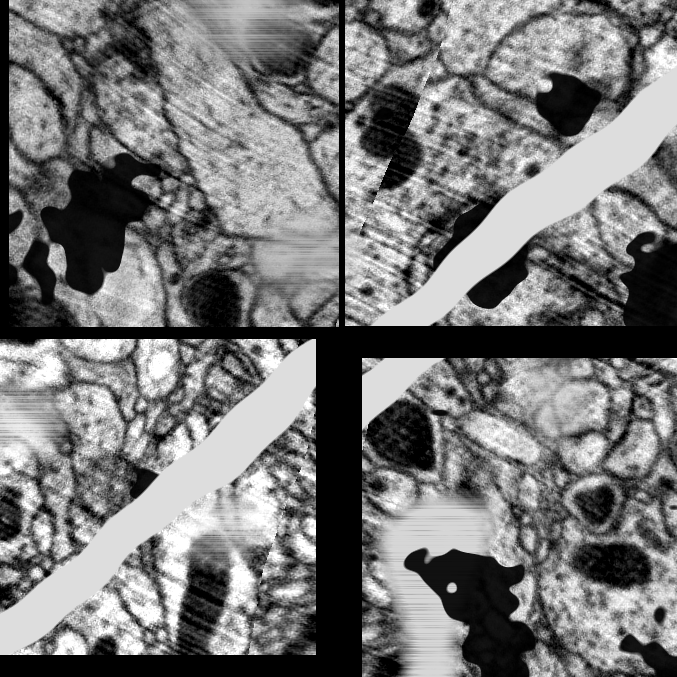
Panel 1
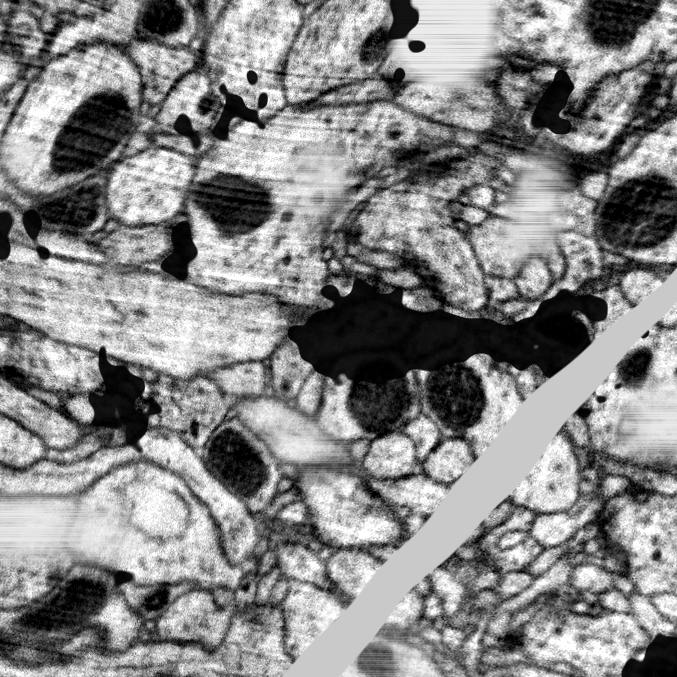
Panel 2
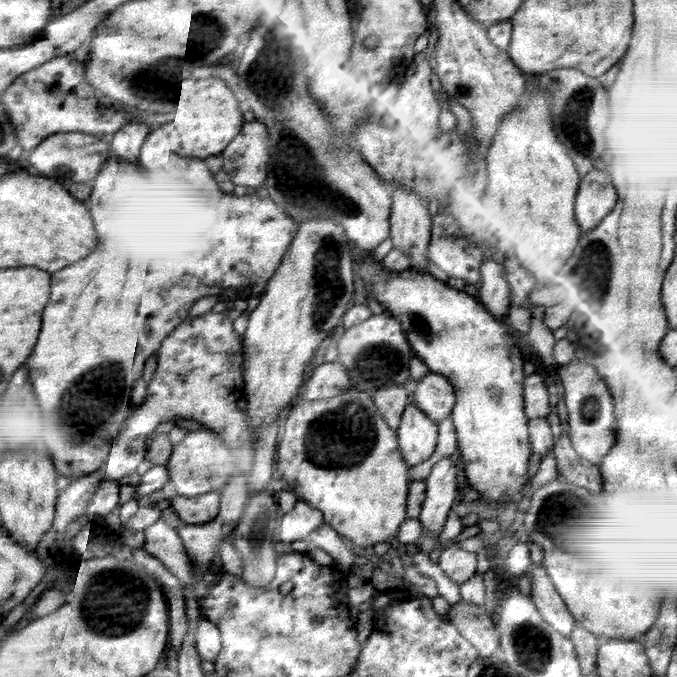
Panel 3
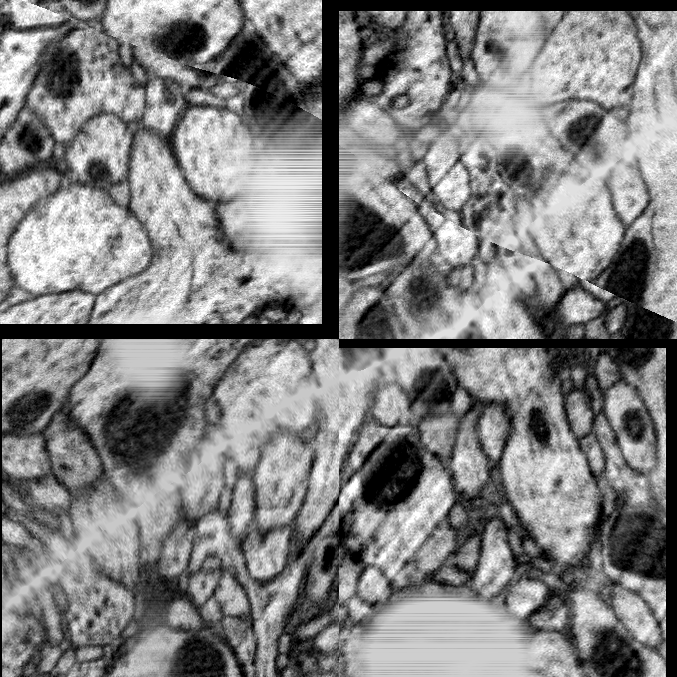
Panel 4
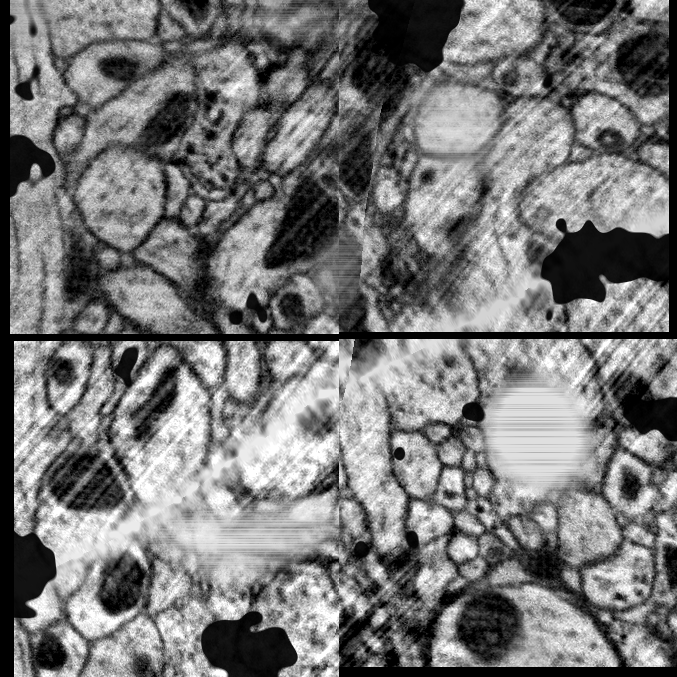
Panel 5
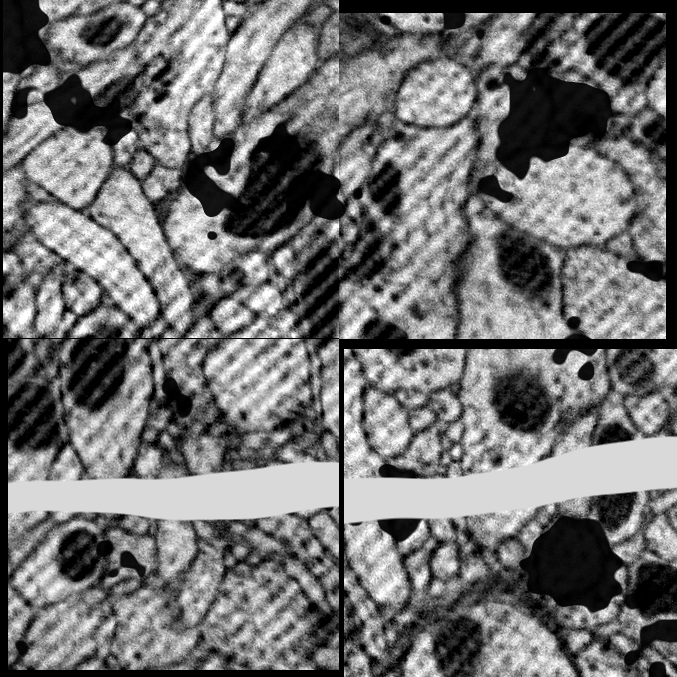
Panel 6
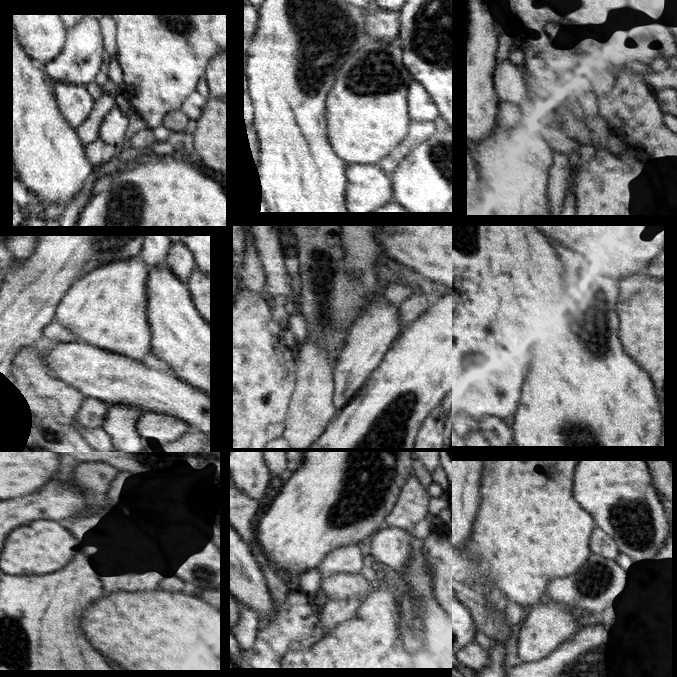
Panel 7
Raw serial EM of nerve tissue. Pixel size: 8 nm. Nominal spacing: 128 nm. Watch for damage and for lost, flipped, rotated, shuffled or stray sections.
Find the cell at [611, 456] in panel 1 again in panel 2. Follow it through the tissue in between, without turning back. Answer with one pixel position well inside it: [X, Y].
[582, 257]

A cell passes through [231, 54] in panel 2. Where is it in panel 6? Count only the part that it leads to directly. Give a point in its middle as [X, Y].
[565, 194]

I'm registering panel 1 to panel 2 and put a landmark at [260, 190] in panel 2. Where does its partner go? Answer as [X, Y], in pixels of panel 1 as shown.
[413, 152]

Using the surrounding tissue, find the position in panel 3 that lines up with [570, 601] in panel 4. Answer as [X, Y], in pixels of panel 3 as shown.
[486, 568]

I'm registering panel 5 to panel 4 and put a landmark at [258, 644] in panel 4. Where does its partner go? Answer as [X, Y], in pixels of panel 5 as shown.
[420, 591]

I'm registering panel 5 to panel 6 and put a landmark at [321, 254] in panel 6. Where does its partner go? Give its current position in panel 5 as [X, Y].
[349, 271]

